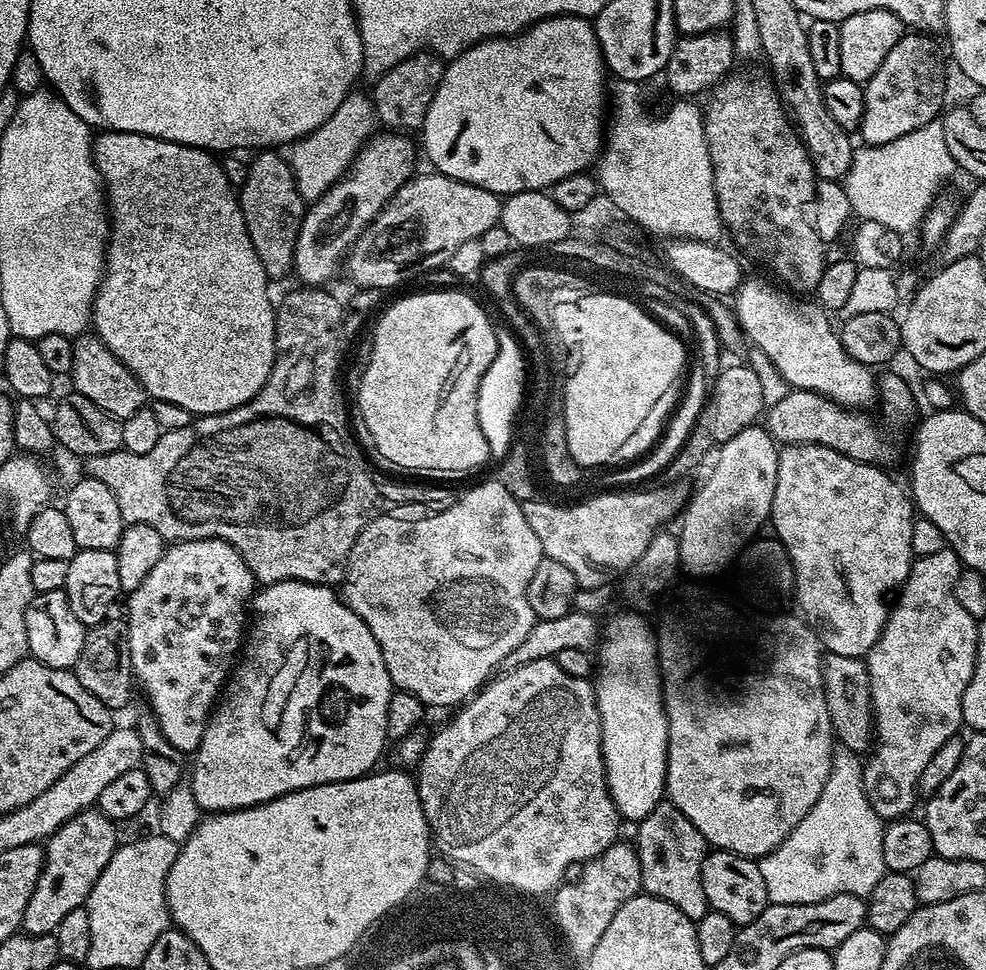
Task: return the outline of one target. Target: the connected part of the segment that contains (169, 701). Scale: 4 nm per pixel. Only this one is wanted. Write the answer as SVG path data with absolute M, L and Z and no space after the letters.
M181 540L165 547L162 558L158 558L154 570L150 570L150 574L146 574L146 578L142 581L142 586L138 586L138 590L127 593L128 616L126 615L126 623L128 626L128 641L130 642L132 675L135 683L139 687L140 684L144 687L144 692L148 695L149 705L147 704L147 707L152 715L156 717L162 734L166 734L166 742L170 742L170 746L174 746L179 752L185 754L195 753L196 748L202 742L204 725L207 724L213 707L230 676L230 668L227 668L227 664L230 663L229 665L231 665L241 651L242 641L246 636L246 609L249 607L256 587L257 582L253 578L251 570L238 554L238 550L234 550L234 546L230 546L224 540Z

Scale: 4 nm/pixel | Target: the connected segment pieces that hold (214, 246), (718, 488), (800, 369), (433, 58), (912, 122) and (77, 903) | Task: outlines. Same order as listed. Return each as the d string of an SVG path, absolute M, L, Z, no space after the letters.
M107 130L101 131L99 135L93 139L92 156L96 159L96 168L99 169L100 178L104 181L106 203L110 209L110 239L108 242L108 251L106 253L104 279L100 281L100 289L96 291L96 297L92 303L92 318L90 324L94 329L95 335L99 336L102 342L106 342L106 346L110 346L110 350L120 359L122 366L126 366L130 370L130 374L134 374L134 378L138 378L138 382L144 387L145 393L147 393L152 400L174 402L176 405L183 406L186 410L190 410L193 417L222 414L223 412L234 410L246 402L250 402L250 398L254 398L260 393L262 386L266 386L266 378L270 378L270 370L274 366L274 358L276 357L276 309L274 307L274 299L272 300L271 294L268 293L268 287L270 287L268 275L266 274L266 270L262 270L262 262L258 262L258 250L254 250L254 242L250 242L250 234L246 230L246 222L242 218L237 189L233 188L232 183L226 178L226 174L220 165L220 160L217 159L213 153L206 152L202 148L186 146L185 144L170 142L169 140L160 140L156 136L147 136L146 134L109 132Z
M753 426L742 430L742 434L734 434L734 438L719 446L715 456L712 473L683 509L684 521L678 531L681 565L696 576L708 576L743 553L759 533L756 531L769 523L774 486L778 486L780 448L767 427Z
M745 279L734 293L736 320L747 343L761 348L789 389L810 390L844 408L864 410L871 400L877 399L877 373L846 352L837 329L832 329L828 321L829 313L819 303L801 298L783 287L775 288L776 284L768 280Z
M427 51L415 52L410 58L398 62L390 71L375 77L376 84L370 91L370 99L377 121L384 123L385 129L393 132L412 134L423 129L426 110L434 98L434 90L438 90L438 82L442 82L446 64L441 57Z
M909 31L898 42L894 42L894 50L886 54L882 66L878 66L878 74L863 85L864 113L858 129L865 145L894 142L894 138L902 138L902 134L910 134L910 130L918 130L918 126L926 126L941 115L940 103L945 103L945 67L946 56L940 53L931 35Z
M89 810L79 812L48 837L43 845L44 865L24 911L22 928L27 935L51 936L70 910L87 905L90 890L94 890L94 882L98 882L98 874L106 870L106 862L110 862L116 853L116 828L117 825L103 812Z

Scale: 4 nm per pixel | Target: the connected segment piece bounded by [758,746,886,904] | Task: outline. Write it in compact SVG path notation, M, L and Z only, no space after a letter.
M833 748L830 778L826 778L826 786L822 786L818 802L814 802L806 818L802 818L802 822L798 822L798 826L790 830L787 838L769 856L759 857L758 863L762 878L766 881L769 904L809 904L834 898L838 894L867 898L886 871L882 858L884 825L885 821L870 806L870 798L866 798L864 760L849 748Z

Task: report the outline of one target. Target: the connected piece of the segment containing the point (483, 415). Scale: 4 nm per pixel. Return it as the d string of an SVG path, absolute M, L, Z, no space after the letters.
M508 326L497 327L495 358L482 376L478 392L478 422L493 459L505 458L514 441L514 420L522 410L527 384L528 364L520 340Z

